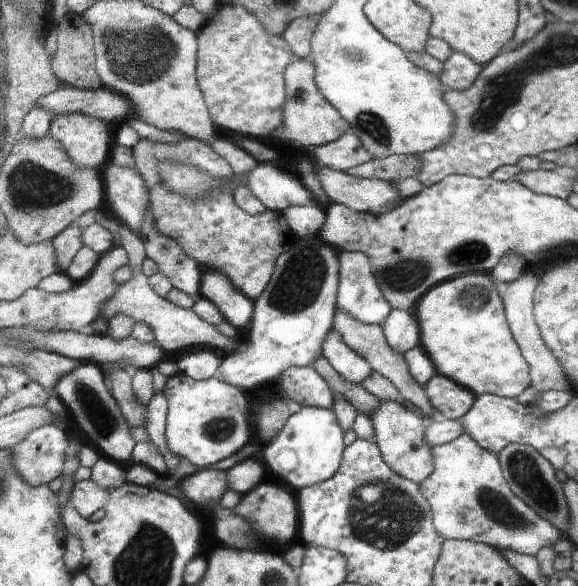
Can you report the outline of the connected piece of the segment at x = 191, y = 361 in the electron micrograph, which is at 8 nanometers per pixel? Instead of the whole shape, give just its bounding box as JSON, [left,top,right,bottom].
[176,351,222,381]

